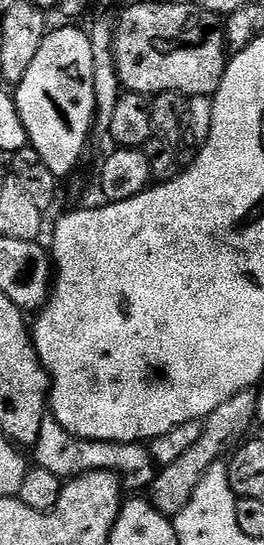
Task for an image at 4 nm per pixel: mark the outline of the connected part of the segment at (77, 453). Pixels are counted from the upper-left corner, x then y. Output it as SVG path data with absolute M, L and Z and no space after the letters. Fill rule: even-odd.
M46 418L42 424L38 442L32 449L35 465L49 470L61 480L84 476L90 472L115 471L122 477L123 487L132 492L144 492L153 484L158 466L152 457L151 449L142 442L134 444L102 443L100 441L79 440L69 434L55 418Z

